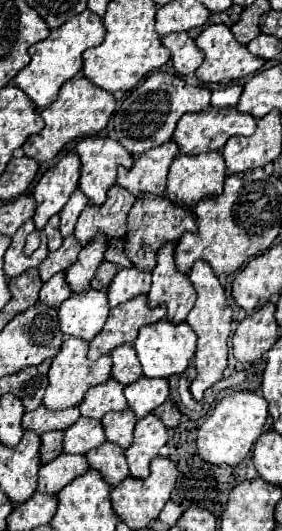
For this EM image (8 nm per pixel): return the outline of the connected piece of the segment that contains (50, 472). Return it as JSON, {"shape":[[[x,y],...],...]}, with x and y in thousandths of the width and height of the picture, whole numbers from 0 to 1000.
{"shape":[[[209,855],[188,870],[138,881],[131,927],[202,930],[259,900],[301,893],[309,885],[316,885],[316,874],[301,874],[301,859],[287,859],[287,855]]]}

